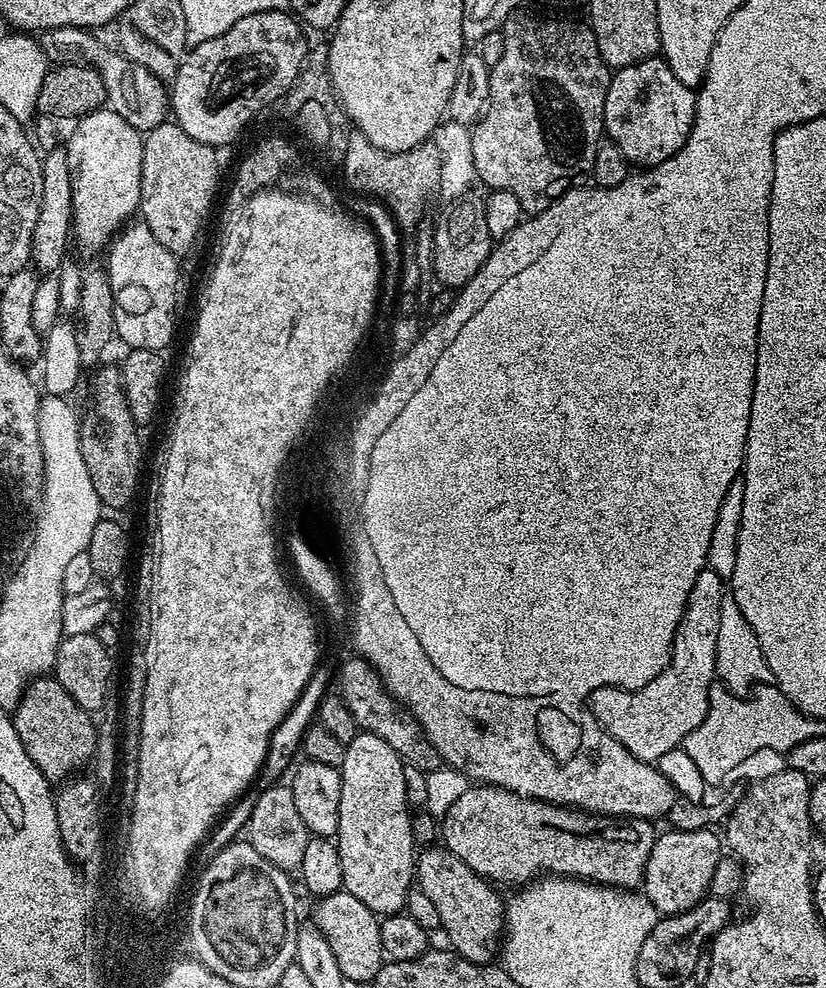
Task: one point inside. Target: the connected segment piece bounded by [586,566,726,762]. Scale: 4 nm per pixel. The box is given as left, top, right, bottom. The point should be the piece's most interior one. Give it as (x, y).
(648, 721)

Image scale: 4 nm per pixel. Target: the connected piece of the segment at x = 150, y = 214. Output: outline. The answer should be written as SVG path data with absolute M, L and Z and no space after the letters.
M165 122L160 124L143 137L144 153L142 154L142 182L140 183L140 206L139 215L142 222L150 230L150 234L154 234L154 238L158 238L158 242L162 242L162 246L166 246L166 250L170 250L173 256L183 257L183 252L188 252L196 244L196 239L200 236L200 227L204 224L204 219L208 216L208 211L212 208L212 199L216 196L216 179L220 176L220 164L216 161L217 149L211 144L203 144L198 142L198 138L190 138L190 134L186 134L186 130L182 130L180 125L175 122Z

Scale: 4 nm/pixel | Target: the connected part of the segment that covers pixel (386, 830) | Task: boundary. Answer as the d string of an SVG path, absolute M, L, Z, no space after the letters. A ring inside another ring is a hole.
M357 731L356 737L344 749L344 763L340 768L344 801L340 803L340 831L336 845L342 862L344 888L370 908L376 904L376 900L380 900L381 893L388 892L388 888L400 888L404 872L414 872L414 843L404 765L405 761L400 759L390 742L378 738L378 734Z

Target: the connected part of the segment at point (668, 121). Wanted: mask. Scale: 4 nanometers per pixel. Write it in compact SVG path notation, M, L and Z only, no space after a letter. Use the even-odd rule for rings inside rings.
M662 58L643 60L612 72L606 94L604 130L632 166L651 166L676 156L696 121L697 93L678 78Z

